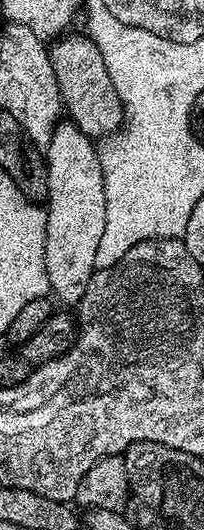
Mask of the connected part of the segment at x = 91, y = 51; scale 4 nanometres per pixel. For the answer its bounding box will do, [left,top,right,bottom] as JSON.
[49,33,123,140]

